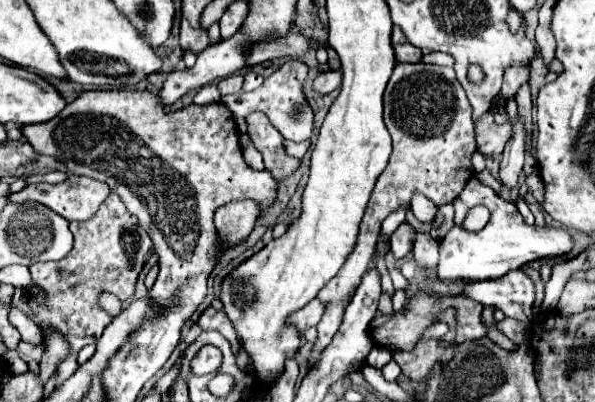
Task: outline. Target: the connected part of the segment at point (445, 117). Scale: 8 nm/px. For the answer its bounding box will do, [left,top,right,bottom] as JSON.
[309,63,477,367]

